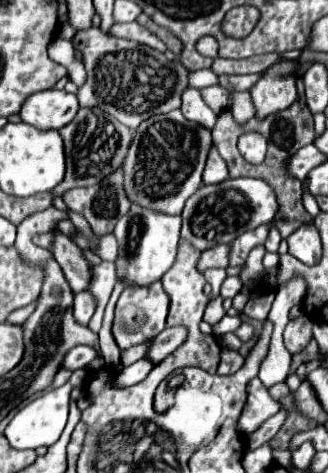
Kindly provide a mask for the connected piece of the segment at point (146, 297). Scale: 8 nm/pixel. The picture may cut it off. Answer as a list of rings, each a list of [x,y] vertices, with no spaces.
[[[155,281],[147,285],[147,289],[125,289],[115,305],[115,317],[113,317],[113,339],[121,351],[139,345],[151,337],[155,337],[163,327],[169,313],[169,297],[163,293],[161,281]]]

